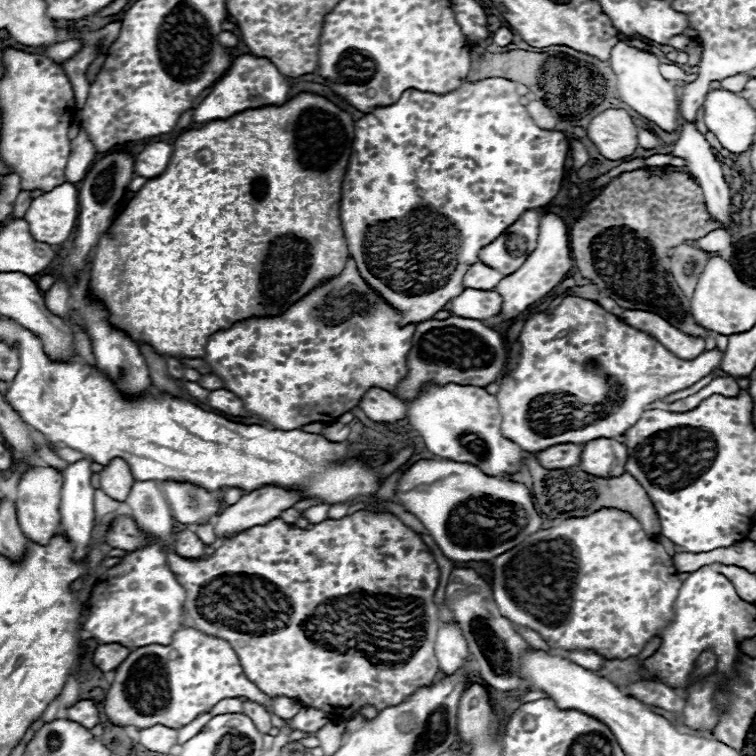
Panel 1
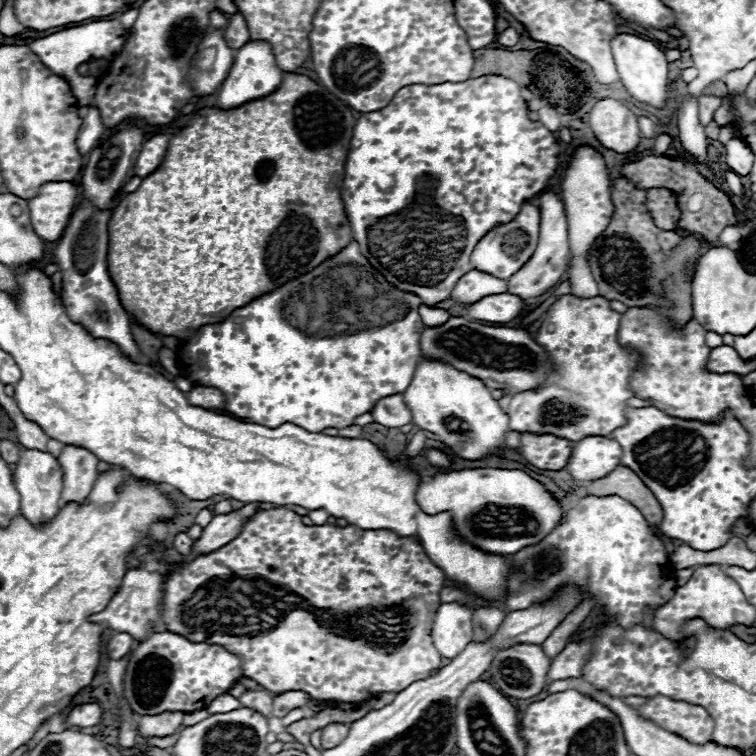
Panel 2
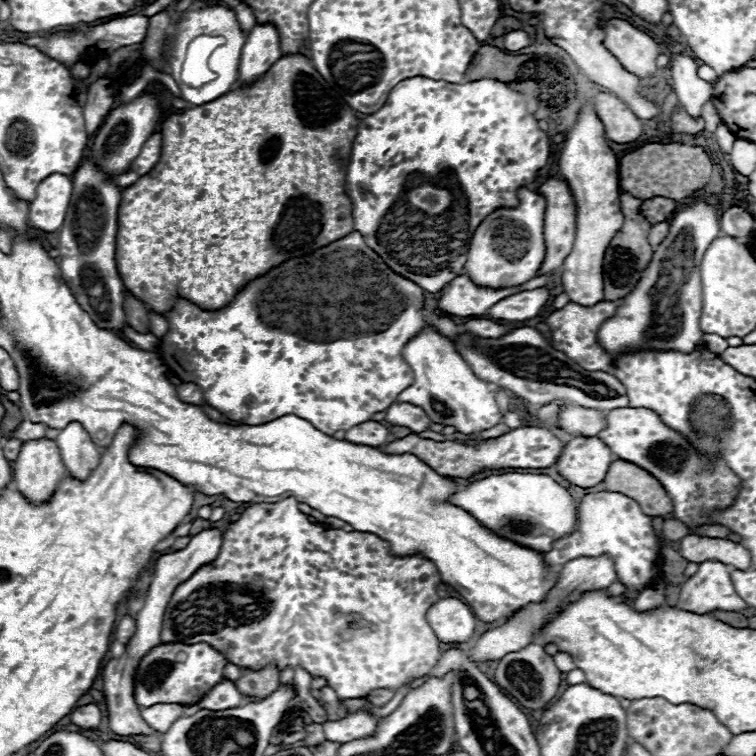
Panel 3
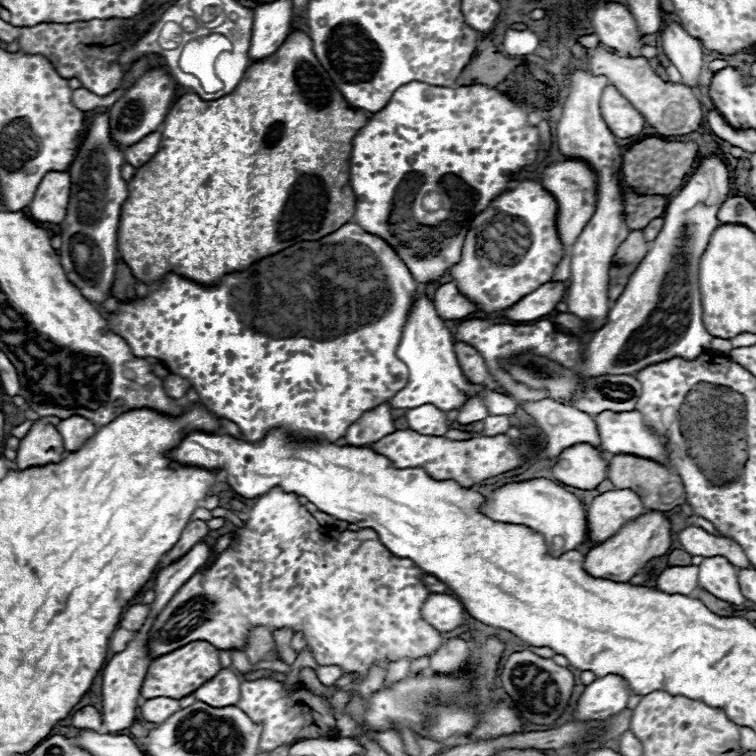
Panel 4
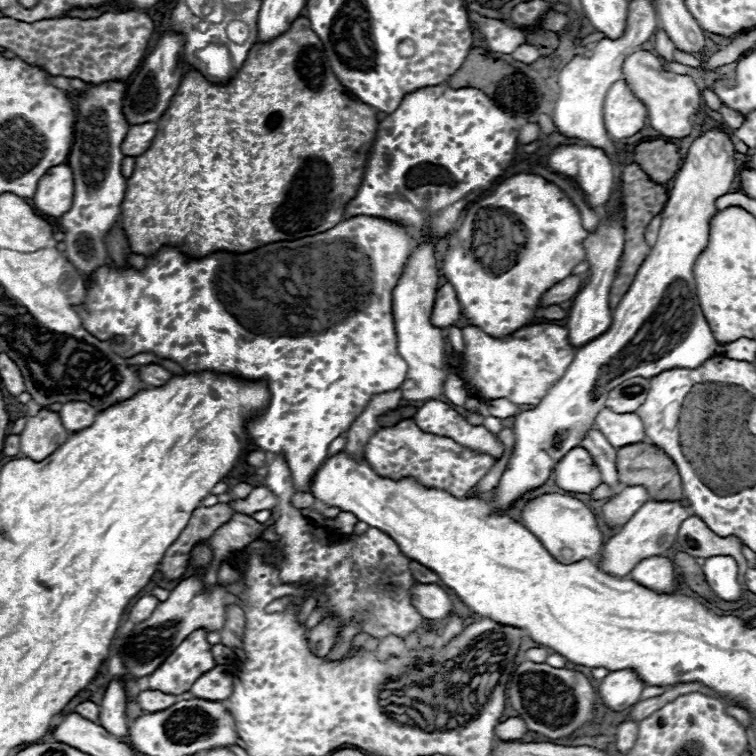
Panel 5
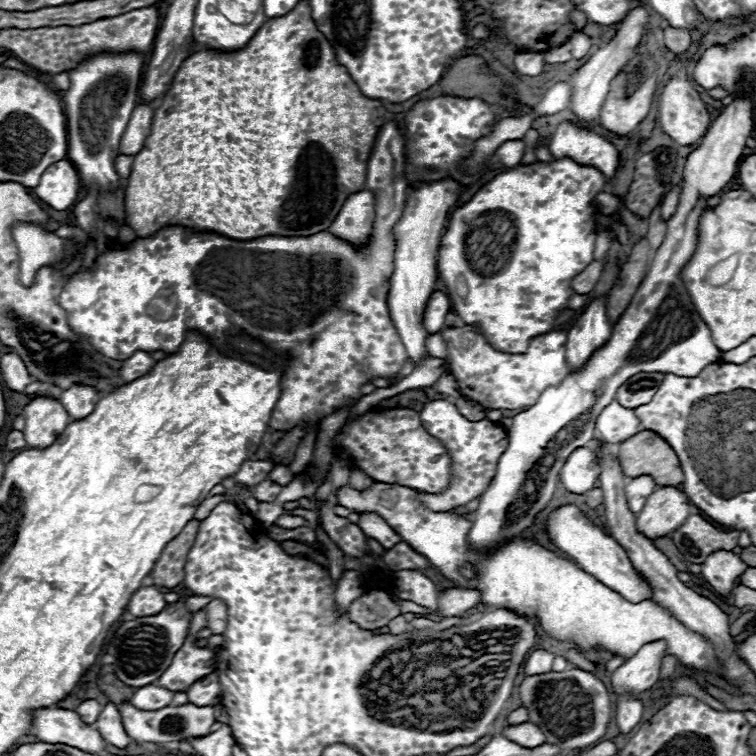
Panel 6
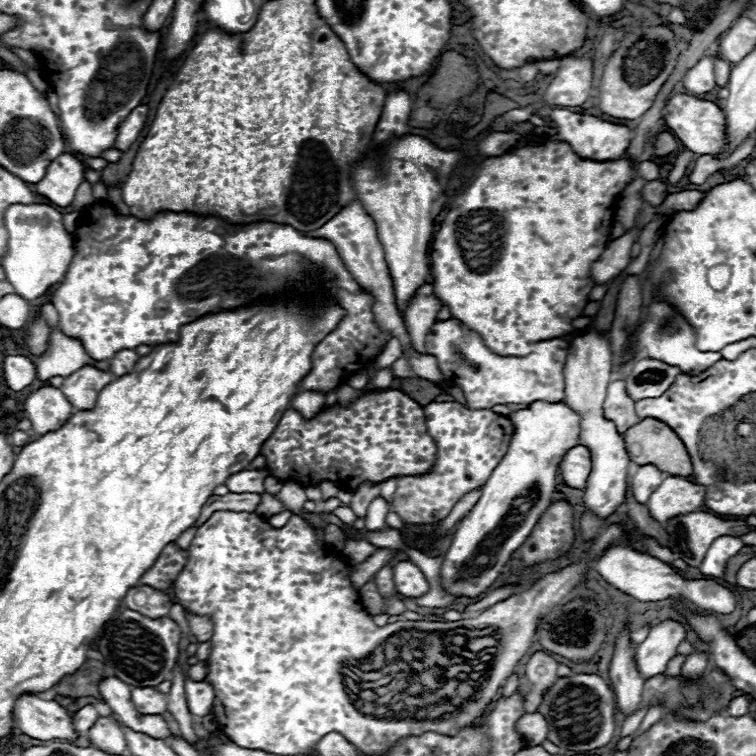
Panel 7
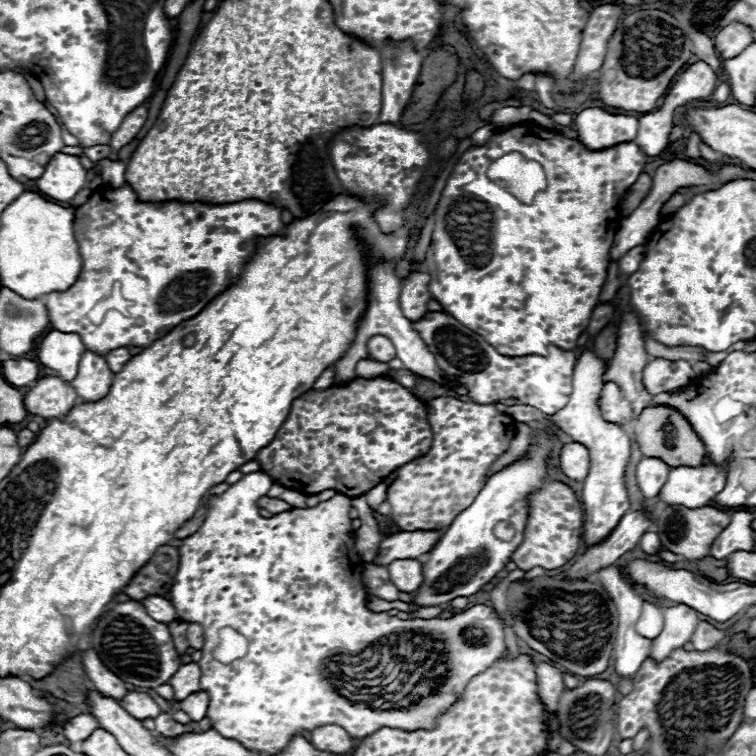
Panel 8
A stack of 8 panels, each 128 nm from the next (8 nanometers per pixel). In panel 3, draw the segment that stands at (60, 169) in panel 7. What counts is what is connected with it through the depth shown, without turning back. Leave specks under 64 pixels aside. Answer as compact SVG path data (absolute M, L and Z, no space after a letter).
M50 174L36 188L36 198L30 202L28 220L32 228L54 232L62 226L72 196L72 178Z

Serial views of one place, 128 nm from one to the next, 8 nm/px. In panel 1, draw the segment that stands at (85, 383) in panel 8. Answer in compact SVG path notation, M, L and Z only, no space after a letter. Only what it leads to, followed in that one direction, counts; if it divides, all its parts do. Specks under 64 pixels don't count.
M80 458L62 470L64 486L60 498L62 530L76 544L74 558L84 556L94 528L94 486L92 486L92 460Z

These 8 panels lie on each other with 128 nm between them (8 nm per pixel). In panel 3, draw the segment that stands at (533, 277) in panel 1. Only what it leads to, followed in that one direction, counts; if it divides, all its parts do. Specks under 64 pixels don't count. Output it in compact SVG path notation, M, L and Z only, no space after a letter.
M550 176L538 192L546 198L544 240L546 260L538 274L554 272L570 254L576 238L576 200L568 182L560 176Z

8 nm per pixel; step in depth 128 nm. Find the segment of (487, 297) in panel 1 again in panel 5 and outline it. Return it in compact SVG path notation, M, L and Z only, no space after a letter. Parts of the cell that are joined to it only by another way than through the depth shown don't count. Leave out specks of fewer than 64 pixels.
M570 274L568 278L564 278L560 284L552 286L552 288L544 294L542 306L560 304L560 302L564 302L564 300L570 300L570 298L574 298L574 296L580 292L580 288L582 288L582 278Z

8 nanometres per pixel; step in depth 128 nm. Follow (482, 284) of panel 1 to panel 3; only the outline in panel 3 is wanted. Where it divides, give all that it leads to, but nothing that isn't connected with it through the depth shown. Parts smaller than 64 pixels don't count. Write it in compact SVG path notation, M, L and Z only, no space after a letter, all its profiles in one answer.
M552 274L536 276L524 286L518 288L500 288L500 290L490 290L490 288L476 288L468 276L458 276L454 278L444 290L438 300L438 308L450 316L482 316L490 306L494 306L498 300L508 298L514 292L520 290L534 290L546 286Z

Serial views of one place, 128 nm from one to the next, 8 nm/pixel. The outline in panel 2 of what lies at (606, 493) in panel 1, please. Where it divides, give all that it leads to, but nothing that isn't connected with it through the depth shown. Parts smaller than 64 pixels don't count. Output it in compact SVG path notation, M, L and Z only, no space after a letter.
M616 466L616 470L612 470L606 478L594 480L594 482L586 482L586 494L590 496L620 496L624 500L628 500L630 504L634 504L636 508L640 508L640 512L644 514L644 518L648 520L650 526L656 526L662 522L664 512L660 502L656 500L656 496L652 494L652 490L640 480L640 476L636 472L632 472L626 466Z

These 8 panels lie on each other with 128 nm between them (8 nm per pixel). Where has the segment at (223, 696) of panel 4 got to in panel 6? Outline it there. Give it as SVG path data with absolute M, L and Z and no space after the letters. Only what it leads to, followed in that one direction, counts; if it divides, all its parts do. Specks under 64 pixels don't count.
M212 672L204 678L200 678L198 682L194 682L188 690L188 700L194 706L216 706L220 700L220 682L218 676Z

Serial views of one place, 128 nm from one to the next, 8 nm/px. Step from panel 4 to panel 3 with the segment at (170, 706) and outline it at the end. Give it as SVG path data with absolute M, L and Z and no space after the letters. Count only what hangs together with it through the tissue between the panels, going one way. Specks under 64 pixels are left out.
M154 704L148 708L142 708L140 714L146 720L146 724L156 732L166 732L172 722L180 716L192 716L200 707L198 704L185 706L182 704Z

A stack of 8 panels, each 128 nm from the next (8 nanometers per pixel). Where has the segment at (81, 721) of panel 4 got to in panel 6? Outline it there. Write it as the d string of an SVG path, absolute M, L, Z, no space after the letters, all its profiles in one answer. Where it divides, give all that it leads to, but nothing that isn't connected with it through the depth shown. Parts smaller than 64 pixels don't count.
M86 700L86 702L82 702L82 704L76 708L76 712L78 712L78 716L80 716L82 722L92 724L92 722L98 720L98 716L100 716L100 712L102 712L102 706L100 706L96 700Z

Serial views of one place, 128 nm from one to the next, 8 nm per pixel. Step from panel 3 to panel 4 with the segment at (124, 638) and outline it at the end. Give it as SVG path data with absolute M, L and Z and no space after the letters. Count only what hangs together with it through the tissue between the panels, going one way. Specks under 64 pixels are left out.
M134 604L124 612L120 626L126 630L140 630L148 612L150 612L150 604Z

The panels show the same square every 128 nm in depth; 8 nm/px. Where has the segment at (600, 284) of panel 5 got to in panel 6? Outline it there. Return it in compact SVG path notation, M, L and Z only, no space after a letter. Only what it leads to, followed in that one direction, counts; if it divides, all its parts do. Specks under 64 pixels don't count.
M592 298L574 326L568 330L566 362L570 372L580 370L590 356L602 348L612 334L612 324L604 312L604 302Z

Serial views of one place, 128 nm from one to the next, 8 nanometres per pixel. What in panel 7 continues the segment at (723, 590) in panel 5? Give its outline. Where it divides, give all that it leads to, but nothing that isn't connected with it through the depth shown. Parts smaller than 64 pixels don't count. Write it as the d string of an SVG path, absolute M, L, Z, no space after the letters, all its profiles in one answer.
M720 536L712 542L712 546L708 548L706 556L704 556L704 562L700 566L702 574L706 576L716 576L716 578L722 578L724 574L724 564L728 562L730 556L738 554L746 544L742 542L740 536Z

